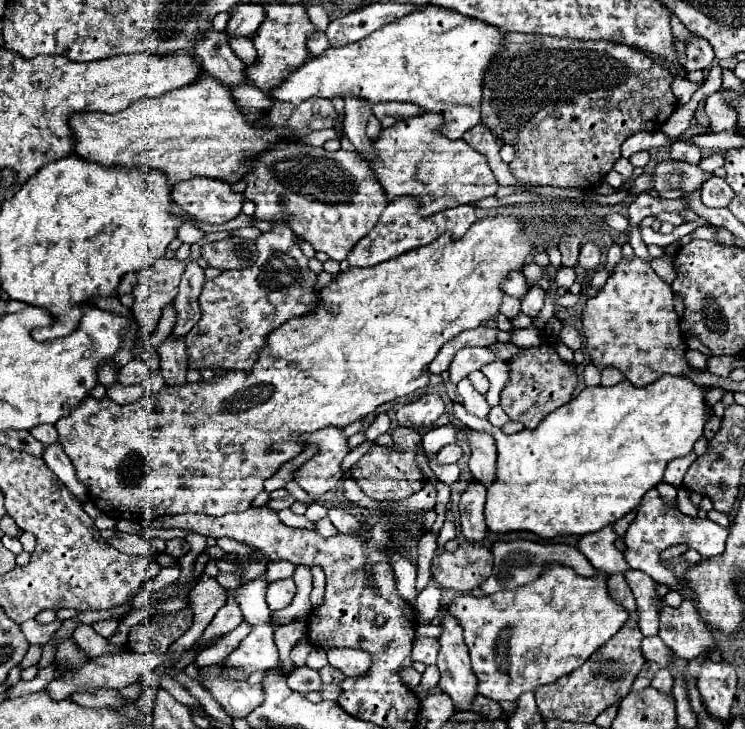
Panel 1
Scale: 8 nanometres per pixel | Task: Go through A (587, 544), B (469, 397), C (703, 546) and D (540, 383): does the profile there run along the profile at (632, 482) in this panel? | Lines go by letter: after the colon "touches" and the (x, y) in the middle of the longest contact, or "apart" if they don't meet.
A: touches (593, 531)
B: touches (471, 413)
C: touches (645, 493)
D: touches (548, 415)

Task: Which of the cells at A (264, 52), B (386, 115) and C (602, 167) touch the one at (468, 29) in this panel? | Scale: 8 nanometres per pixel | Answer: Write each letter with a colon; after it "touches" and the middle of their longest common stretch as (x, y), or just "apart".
A: touches (288, 77)
B: touches (399, 102)
C: touches (485, 76)

